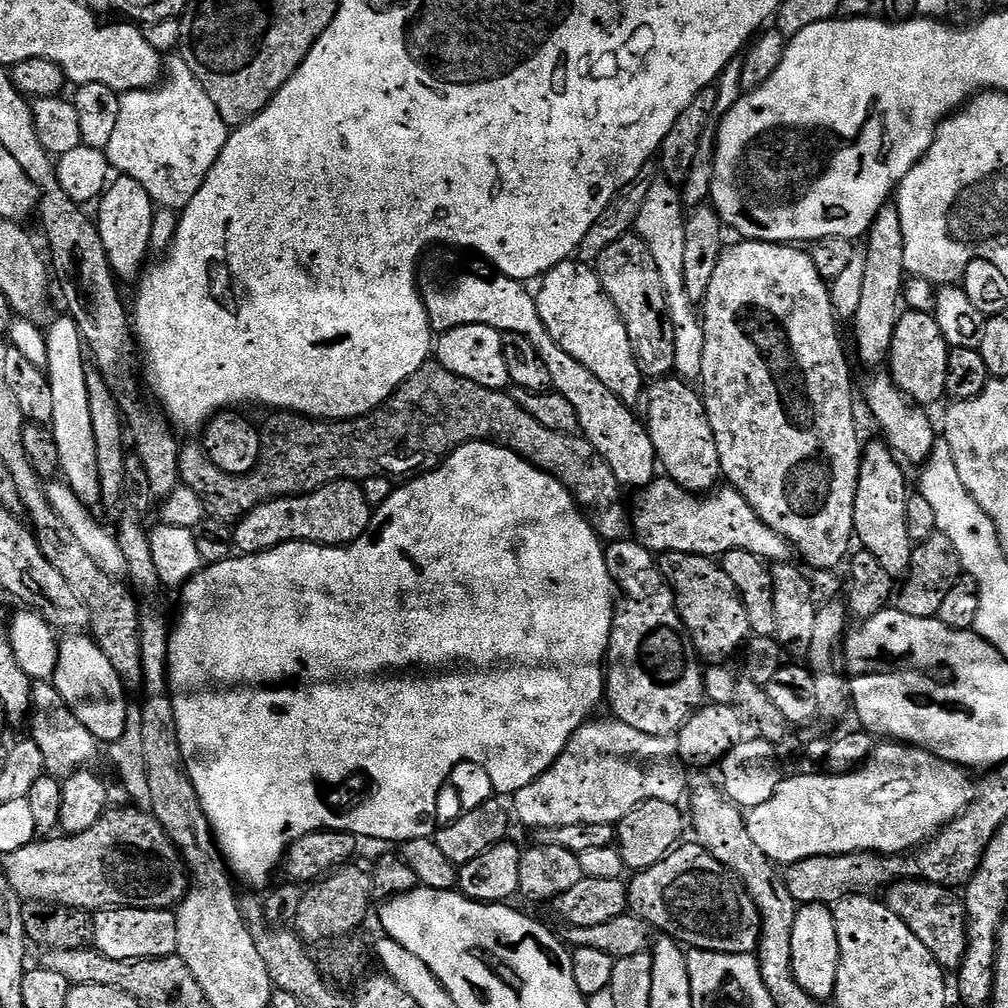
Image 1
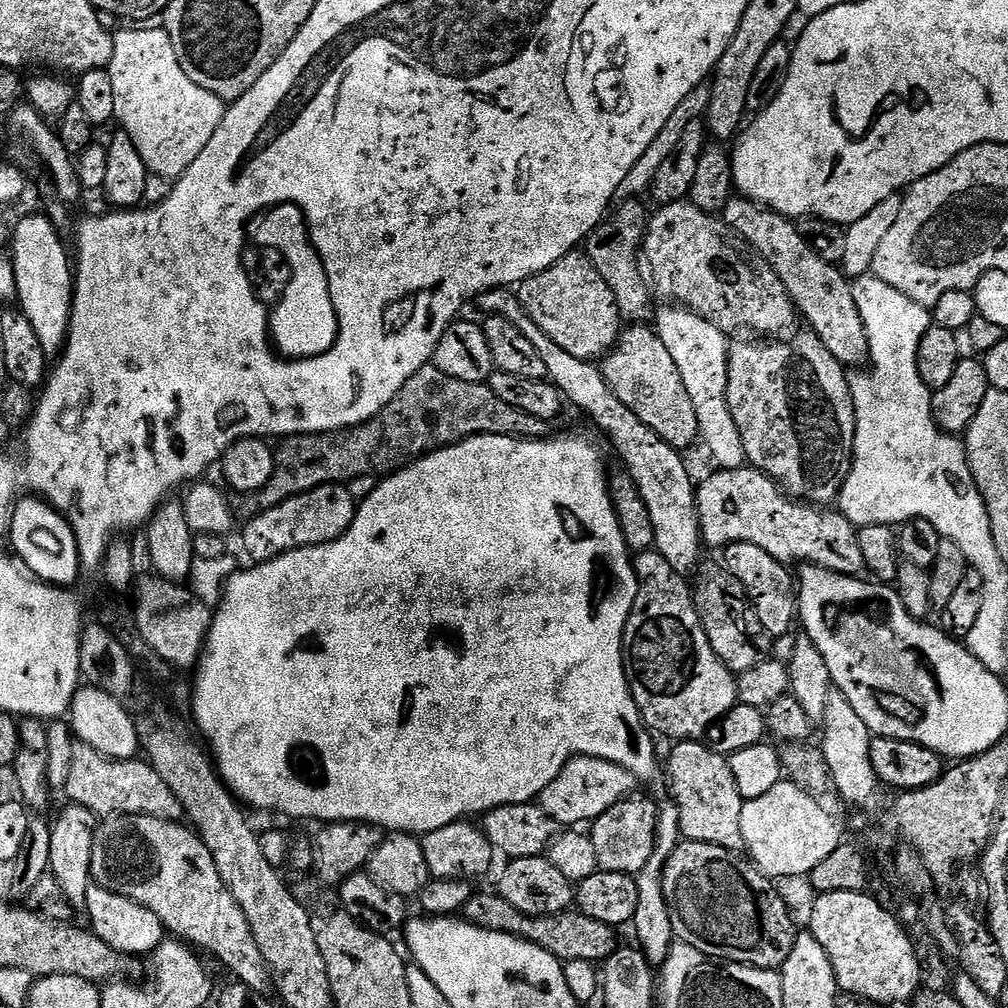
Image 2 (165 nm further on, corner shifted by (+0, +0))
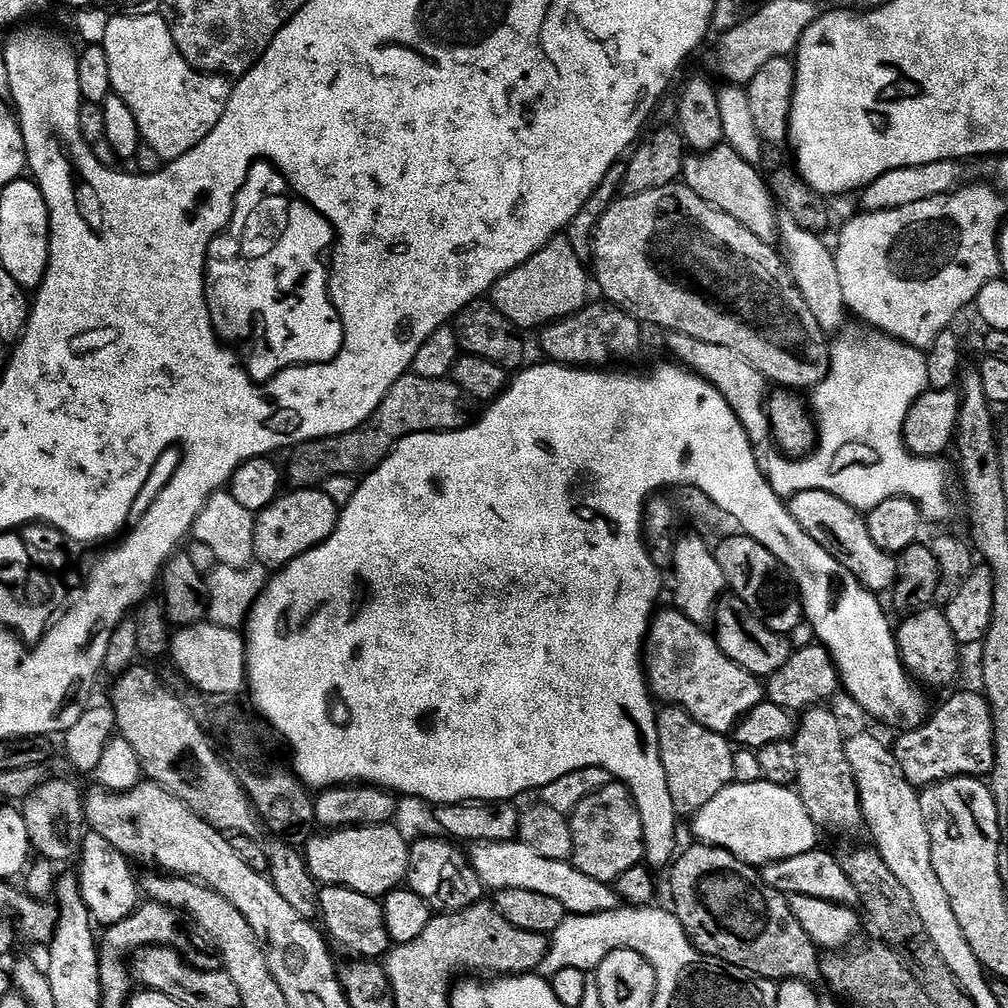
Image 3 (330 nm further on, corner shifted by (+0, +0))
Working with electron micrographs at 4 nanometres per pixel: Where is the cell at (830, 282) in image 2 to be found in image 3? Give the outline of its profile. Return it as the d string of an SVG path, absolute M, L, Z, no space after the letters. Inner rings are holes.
M721 143L709 152L692 154L685 159L682 183L694 190L694 194L698 194L702 202L706 202L711 208L717 208L722 214L730 214L734 222L746 226L750 234L760 240L772 242L778 236L778 212L765 179L762 176L760 178L752 168L755 167L743 160L731 146Z

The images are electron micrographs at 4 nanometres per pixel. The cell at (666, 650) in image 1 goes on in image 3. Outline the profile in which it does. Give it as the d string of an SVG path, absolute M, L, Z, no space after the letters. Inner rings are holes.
M678 610L657 611L648 626L642 645L642 667L651 695L674 708L685 708L706 730L728 734L754 706L763 704L766 688L761 677L742 670L716 644L715 635L708 636L703 627Z

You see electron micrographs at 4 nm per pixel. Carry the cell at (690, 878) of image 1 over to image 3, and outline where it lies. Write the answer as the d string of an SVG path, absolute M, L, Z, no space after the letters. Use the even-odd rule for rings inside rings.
M693 843L693 848L681 851L671 865L672 904L676 916L682 922L684 933L701 956L733 964L742 970L752 972L763 980L783 982L785 980L820 980L818 949L802 930L798 918L788 905L783 892L767 888L764 877L753 865L742 862L725 848L712 848L708 844Z

